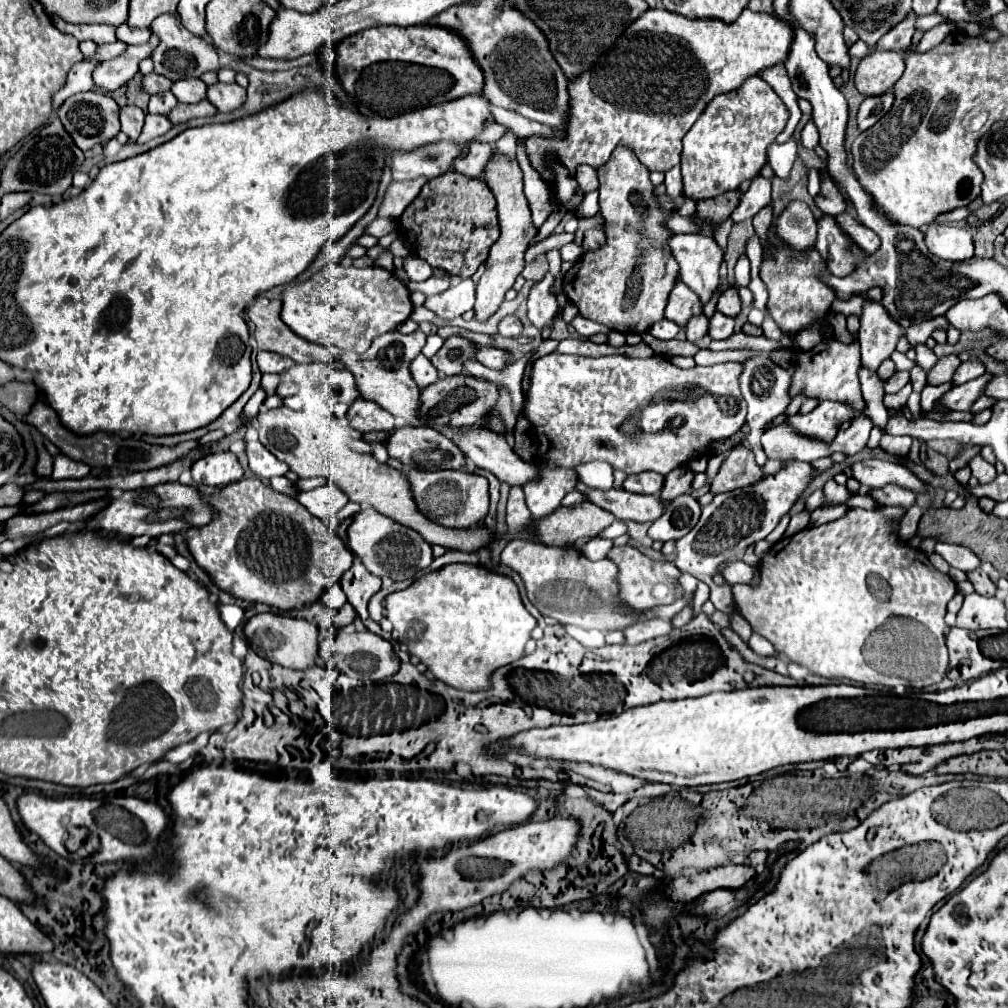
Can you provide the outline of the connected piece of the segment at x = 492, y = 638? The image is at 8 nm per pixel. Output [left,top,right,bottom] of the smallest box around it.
[385,564,537,692]

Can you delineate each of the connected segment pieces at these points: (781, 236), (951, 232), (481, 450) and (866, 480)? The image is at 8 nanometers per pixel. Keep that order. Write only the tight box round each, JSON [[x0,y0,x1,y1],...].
[[773,200,817,252],[925,226,973,262],[453,428,539,488],[849,458,925,492]]

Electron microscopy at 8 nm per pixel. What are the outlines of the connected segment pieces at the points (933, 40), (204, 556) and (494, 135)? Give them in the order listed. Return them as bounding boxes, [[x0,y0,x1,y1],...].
[[907,22,955,52],[183,478,353,610],[477,122,507,144]]

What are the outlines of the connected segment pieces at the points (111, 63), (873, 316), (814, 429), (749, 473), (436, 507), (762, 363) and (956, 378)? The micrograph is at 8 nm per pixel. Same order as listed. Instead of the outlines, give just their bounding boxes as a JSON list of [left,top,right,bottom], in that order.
[[93,36,157,92],[859,300,905,372],[787,400,853,438],[711,446,763,492],[407,470,489,528],[739,354,791,442],[951,358,985,386]]

